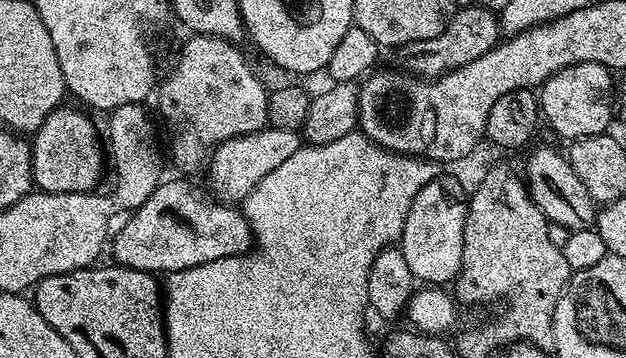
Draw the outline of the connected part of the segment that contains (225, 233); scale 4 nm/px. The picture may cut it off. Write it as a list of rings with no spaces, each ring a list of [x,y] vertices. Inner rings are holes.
[[[185,180],[162,182],[143,206],[133,209],[126,219],[130,220],[112,233],[111,252],[113,248],[113,256],[117,259],[114,261],[123,268],[172,274],[207,262],[246,255],[255,241],[244,211],[202,192]]]

